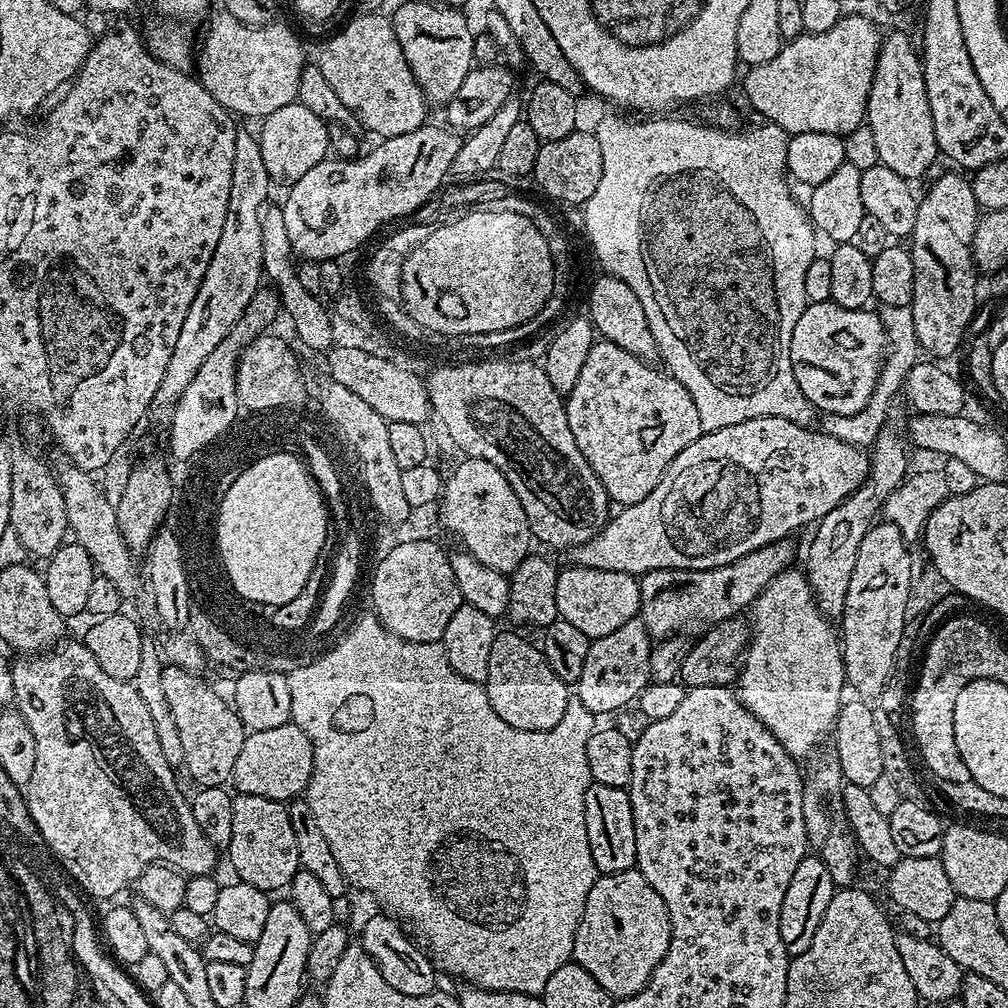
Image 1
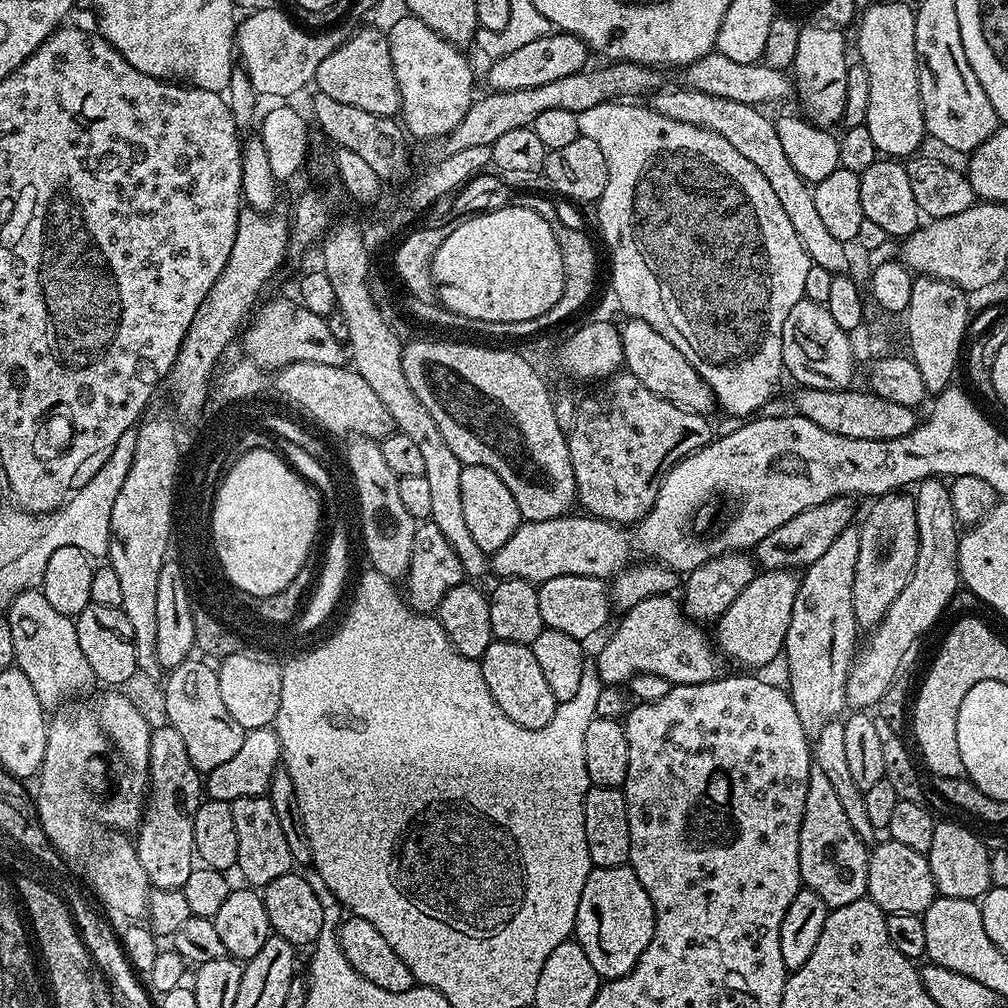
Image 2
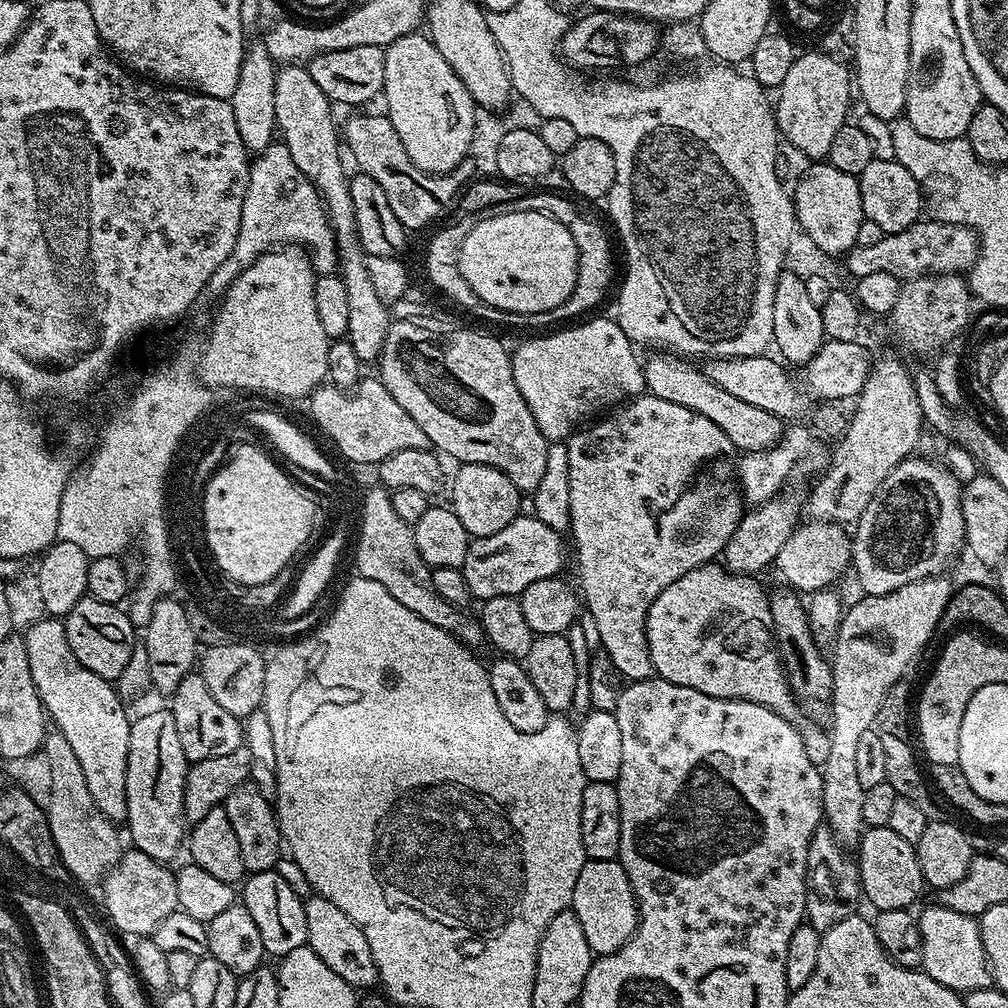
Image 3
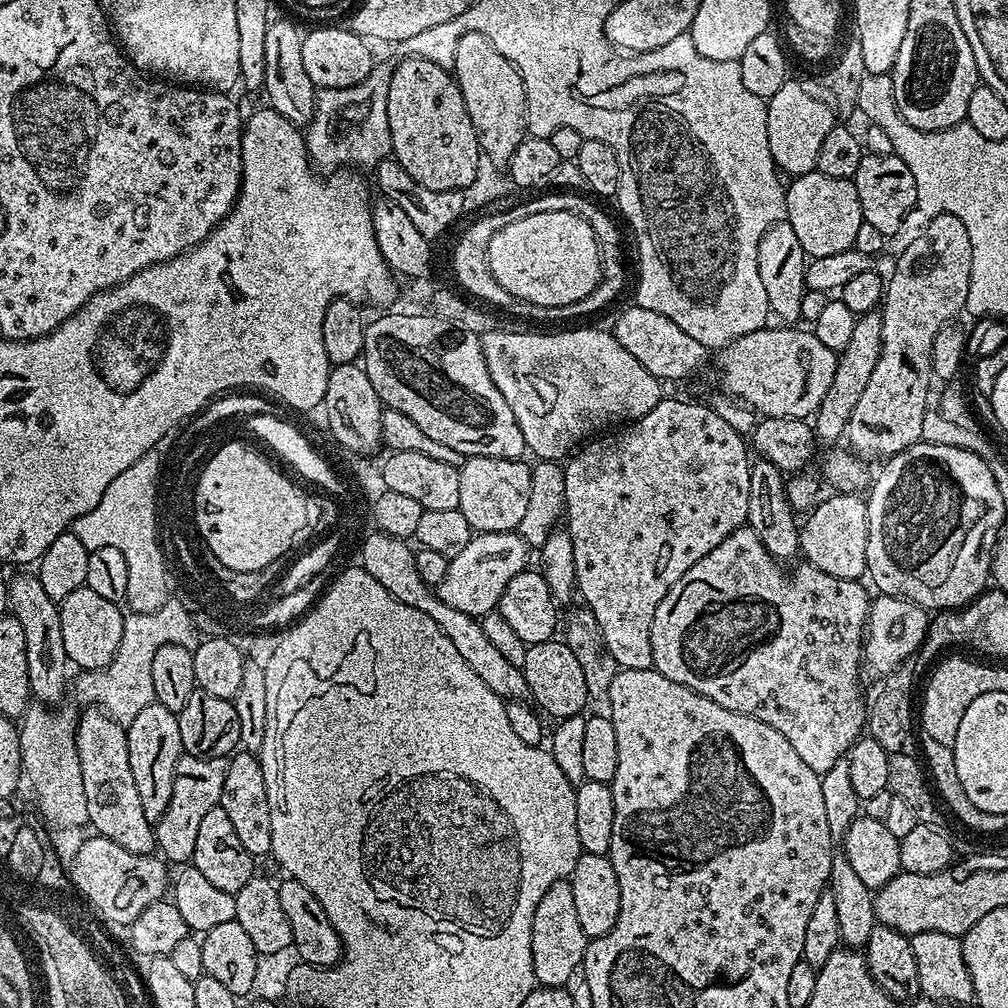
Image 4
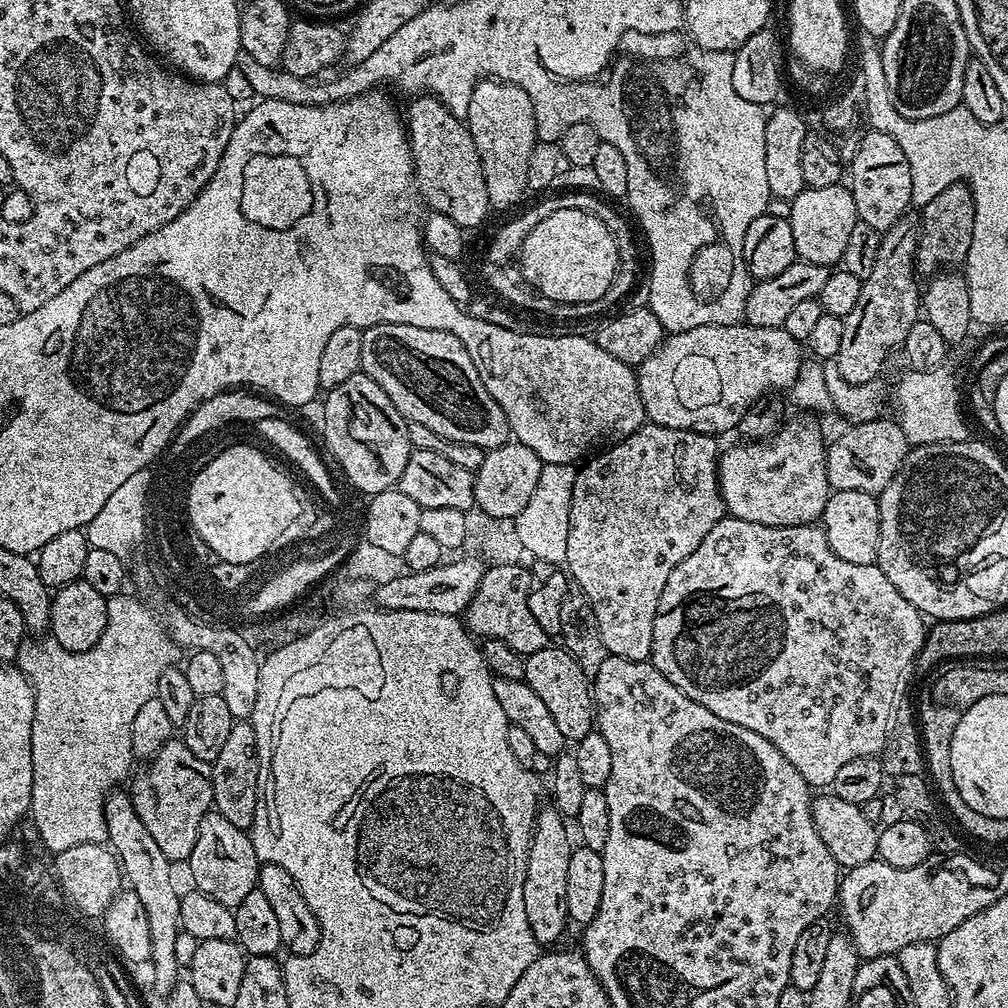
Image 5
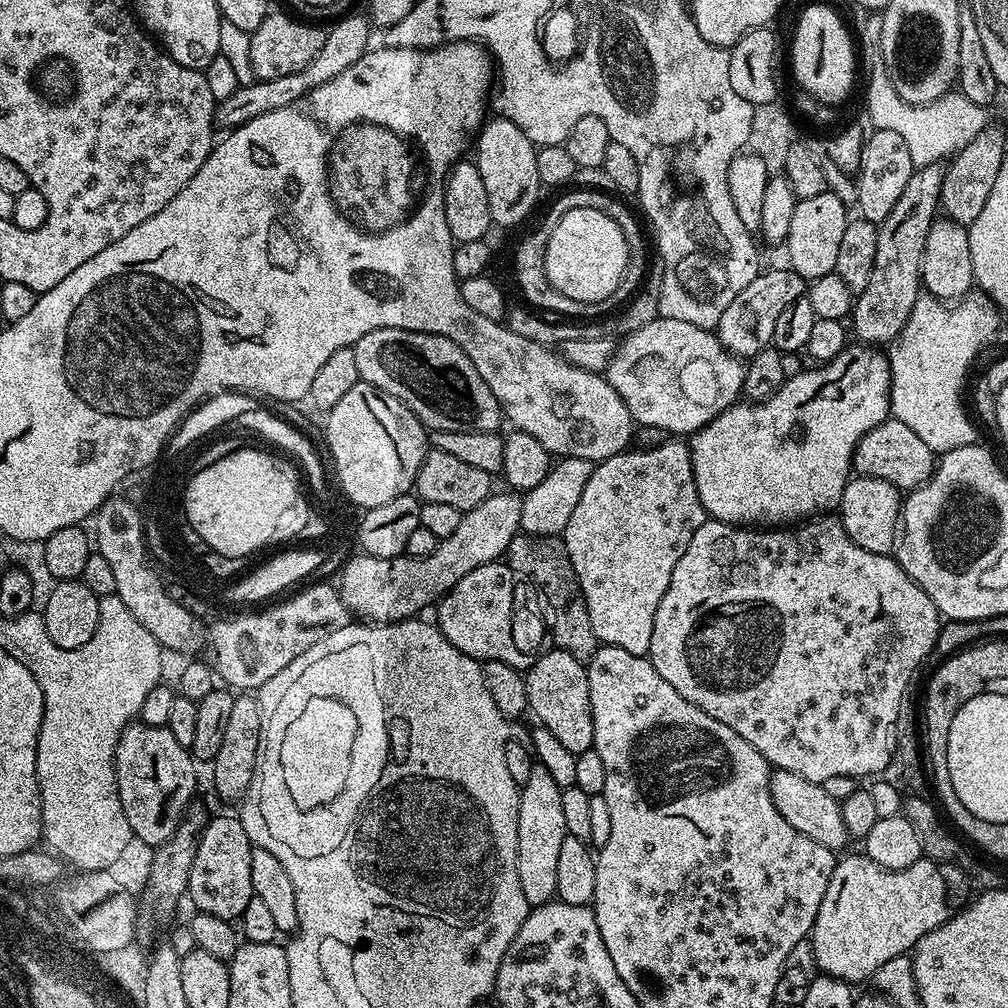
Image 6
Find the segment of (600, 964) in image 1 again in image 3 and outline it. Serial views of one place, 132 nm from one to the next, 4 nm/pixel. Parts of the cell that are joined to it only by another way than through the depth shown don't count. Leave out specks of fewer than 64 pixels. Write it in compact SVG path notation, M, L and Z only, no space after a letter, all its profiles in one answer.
M585 859L582 874L578 874L578 882L574 882L570 911L578 918L582 934L586 934L586 942L596 956L614 954L636 933L640 907L636 904L630 878L626 878L626 870L619 859Z

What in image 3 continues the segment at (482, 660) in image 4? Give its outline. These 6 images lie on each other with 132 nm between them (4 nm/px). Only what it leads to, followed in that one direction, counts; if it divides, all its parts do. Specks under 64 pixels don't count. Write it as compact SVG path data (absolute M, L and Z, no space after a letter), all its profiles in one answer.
M383 486L369 487L367 489L367 512L365 512L364 538L360 544L360 568L364 569L364 576L381 586L386 586L406 610L414 610L418 618L426 618L430 626L438 626L456 637L461 644L469 646L483 645L485 643L484 631L480 628L479 619L470 617L457 605L446 602L438 590L434 590L432 569L418 554L418 546L414 542L412 525L402 522L398 513L394 511L394 502L389 489Z

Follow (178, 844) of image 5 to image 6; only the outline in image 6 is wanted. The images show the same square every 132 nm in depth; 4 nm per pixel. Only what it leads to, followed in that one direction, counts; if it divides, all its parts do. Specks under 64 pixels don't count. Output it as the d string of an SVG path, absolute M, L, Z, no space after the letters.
M143 722L125 726L116 747L116 781L118 794L122 798L122 810L126 814L126 822L130 822L133 837L157 846L174 834L194 800L192 795L196 792L196 767L198 764L191 751L184 748L182 742L174 738L174 734L170 734L168 727L159 728Z

